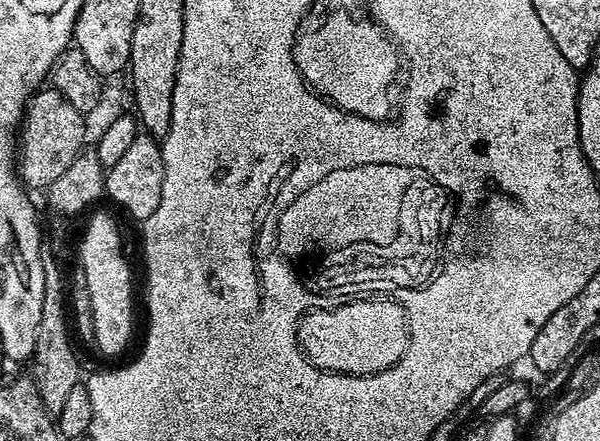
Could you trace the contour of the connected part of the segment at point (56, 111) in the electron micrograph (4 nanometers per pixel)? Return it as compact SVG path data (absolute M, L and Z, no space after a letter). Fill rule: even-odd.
M54 87L40 88L27 100L23 111L21 128L17 133L17 169L28 190L46 190L63 172L69 163L84 152L83 140L87 137L85 115L65 99Z

